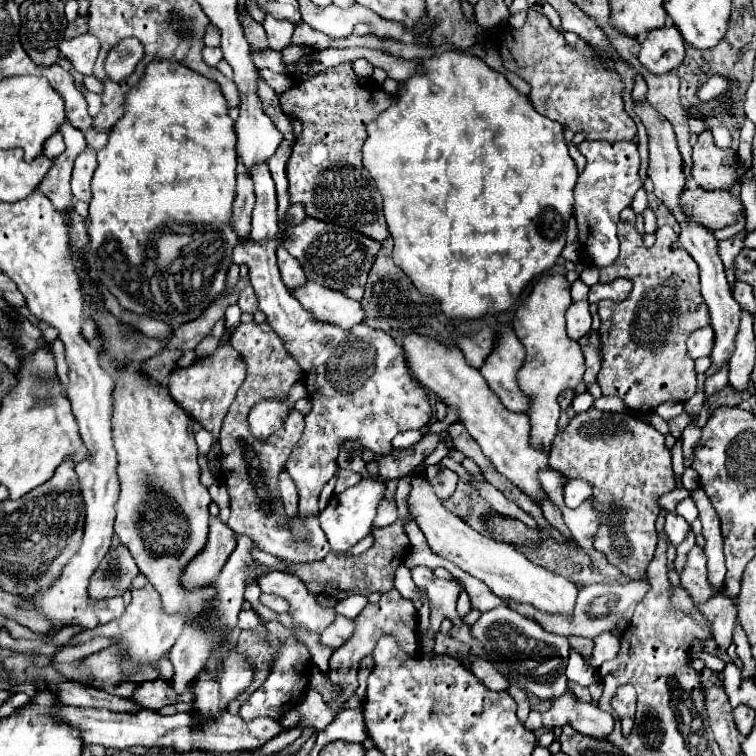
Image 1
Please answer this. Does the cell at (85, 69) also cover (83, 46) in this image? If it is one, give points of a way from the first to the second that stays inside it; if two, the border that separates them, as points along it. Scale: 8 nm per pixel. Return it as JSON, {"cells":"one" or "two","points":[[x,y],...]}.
{"cells":"one","points":[[81,65]]}

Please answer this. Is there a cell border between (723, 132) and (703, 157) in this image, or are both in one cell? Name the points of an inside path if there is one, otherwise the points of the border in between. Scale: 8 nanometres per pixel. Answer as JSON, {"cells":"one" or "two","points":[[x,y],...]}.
{"cells":"two","points":[[710,130],[713,135],[714,143],[719,149],[726,150],[732,148]]}

